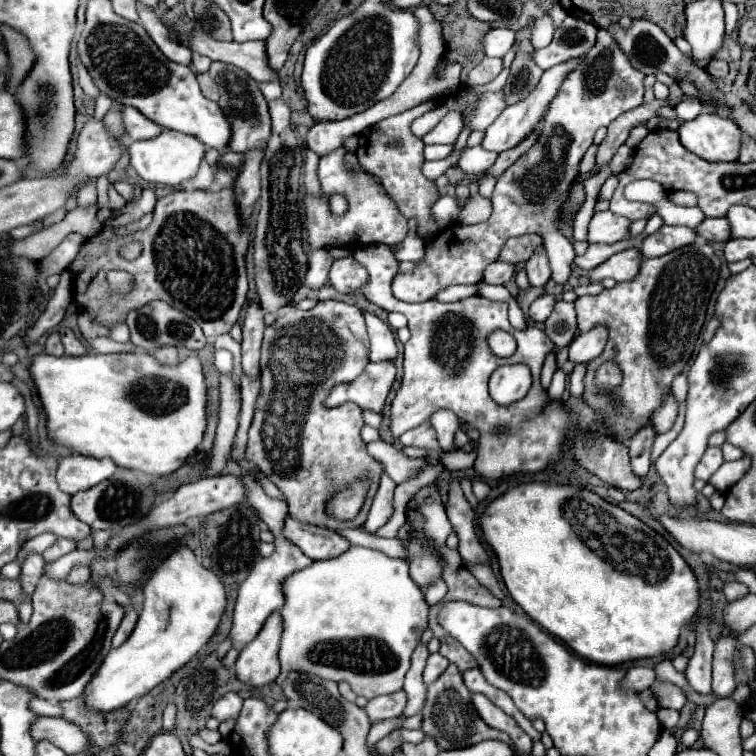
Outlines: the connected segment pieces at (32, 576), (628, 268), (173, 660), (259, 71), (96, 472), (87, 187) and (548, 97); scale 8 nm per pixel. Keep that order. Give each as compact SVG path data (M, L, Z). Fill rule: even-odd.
M28 556L24 566L22 566L22 574L28 574L28 580L22 580L22 586L24 586L24 594L28 594L28 598L32 596L38 580L42 578L44 574L44 560L42 556Z
M628 248L628 250L612 254L606 262L590 270L588 278L590 282L602 282L604 278L614 278L616 282L632 280L640 270L640 262L642 262L640 252L636 248Z
M182 546L176 548L156 568L156 572L146 580L144 608L138 618L138 624L136 624L134 632L130 634L130 638L120 648L110 650L110 654L104 658L100 670L94 674L94 678L86 686L86 692L84 692L86 706L90 710L110 712L110 710L122 708L122 706L138 700L146 692L150 692L154 686L158 686L160 682L170 678L178 668L188 664L208 644L208 640L214 636L214 632L222 620L224 610L226 610L226 590L224 590L224 584L220 582L220 578L216 578L216 574L212 574L212 570L198 564L196 556L190 548L182 548Z
M198 30L190 40L186 40L192 52L200 52L210 60L220 60L246 70L256 82L280 80L278 74L268 70L268 54L264 52L264 42L218 42L208 32Z
M68 454L58 462L56 480L64 492L76 494L110 478L116 472L116 468L118 466L108 458L98 460L82 454Z
M94 182L84 184L76 196L78 196L80 206L90 206L92 202L96 202L96 184Z
M580 58L576 60L570 60L570 62L564 62L560 66L554 66L550 70L546 70L542 74L542 80L540 84L532 90L532 94L528 94L528 98L524 98L522 102L516 102L512 106L508 106L496 120L494 124L486 130L486 136L482 140L482 146L486 150L492 150L492 152L504 152L504 150L510 150L512 146L518 146L524 138L528 138L528 134L532 134L532 130L536 130L536 126L540 124L540 120L544 118L546 110L548 110L548 104L552 102L552 98L556 96L558 88L560 88L560 82L566 78L566 74L580 62Z

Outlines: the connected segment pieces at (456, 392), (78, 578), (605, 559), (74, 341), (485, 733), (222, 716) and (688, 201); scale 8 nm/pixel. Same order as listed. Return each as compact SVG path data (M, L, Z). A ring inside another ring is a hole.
M374 244L360 248L354 252L354 258L364 264L370 274L368 286L362 288L362 294L384 310L402 312L408 318L408 328L412 332L404 346L402 384L390 404L392 438L400 438L406 430L426 422L436 408L448 408L480 432L476 472L484 480L500 480L516 472L540 472L546 466L556 464L564 452L562 440L566 430L574 428L578 422L560 402L546 406L548 394L540 386L540 370L552 350L552 342L544 330L536 326L528 330L514 330L508 322L508 304L482 296L468 296L452 304L442 304L438 300L418 304L400 302L391 290L398 260L388 246ZM494 328L502 328L516 338L518 350L512 358L498 358L490 352L486 336ZM504 364L526 364L534 378L528 396L510 406L500 406L488 396L488 378L498 366Z
M76 566L76 570L70 570L70 576L66 580L68 584L88 584L90 582L90 568L88 566Z
M524 482L524 484L512 486L502 496L494 498L484 508L484 514L478 518L478 526L482 528L484 540L490 544L490 548L494 550L494 554L498 558L500 576L502 576L510 596L514 598L514 602L532 620L536 620L542 628L546 628L550 634L554 634L556 638L566 642L578 656L582 656L582 658L586 658L590 662L604 664L604 666L618 666L618 664L638 660L638 658L666 656L676 646L678 636L680 636L680 628L686 622L690 622L690 618L698 612L700 602L698 602L696 576L688 568L684 558L676 552L676 548L664 536L654 532L648 524L644 524L642 520L638 520L636 516L628 514L620 506L614 506L612 502L600 498L598 494L594 494L594 492L586 490L586 488L578 488L578 486L570 486L570 484L552 484L552 482Z
M60 332L60 336L62 336L62 344L64 344L68 356L82 356L82 354L88 354L88 350L86 350L84 344L76 338L74 332Z
M450 664L446 668L446 672L434 684L428 686L428 696L426 696L426 702L424 702L424 708L422 708L422 732L426 736L434 738L436 744L440 746L440 750L468 748L468 746L474 746L482 740L502 740L516 752L516 748L512 746L512 740L508 738L508 734L490 728L476 714L476 708L472 706L472 692L464 686L462 674L454 664Z
M228 692L224 694L212 708L212 716L218 722L226 722L226 720L236 720L240 716L242 710L242 698L236 692Z
M670 192L668 194L668 200L670 202L674 202L674 204L678 204L678 206L696 206L698 204L698 198L696 198L696 194L692 194L692 192Z

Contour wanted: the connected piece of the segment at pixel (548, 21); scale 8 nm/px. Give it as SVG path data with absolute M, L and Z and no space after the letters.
M542 16L534 22L532 26L532 34L530 34L530 40L536 49L541 49L552 40L552 34L554 34L554 22L550 16Z

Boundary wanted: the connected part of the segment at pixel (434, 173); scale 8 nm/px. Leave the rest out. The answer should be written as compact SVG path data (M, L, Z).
M460 152L456 154L450 154L446 160L436 160L436 162L424 162L422 164L422 174L428 178L428 180L436 180L438 176L442 176L450 166L454 166L460 158Z

